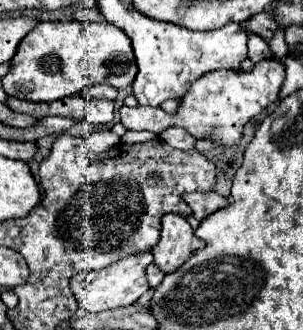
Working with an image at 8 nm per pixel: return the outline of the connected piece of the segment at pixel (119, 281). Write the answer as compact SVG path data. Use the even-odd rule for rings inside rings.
M150 251L144 253L136 253L130 257L124 257L104 269L98 271L84 271L72 277L70 281L70 289L76 295L80 307L88 313L100 313L106 309L116 309L116 307L128 307L132 303L136 303L140 299L142 293L146 293L150 289L148 281L146 281L146 267L154 261Z

